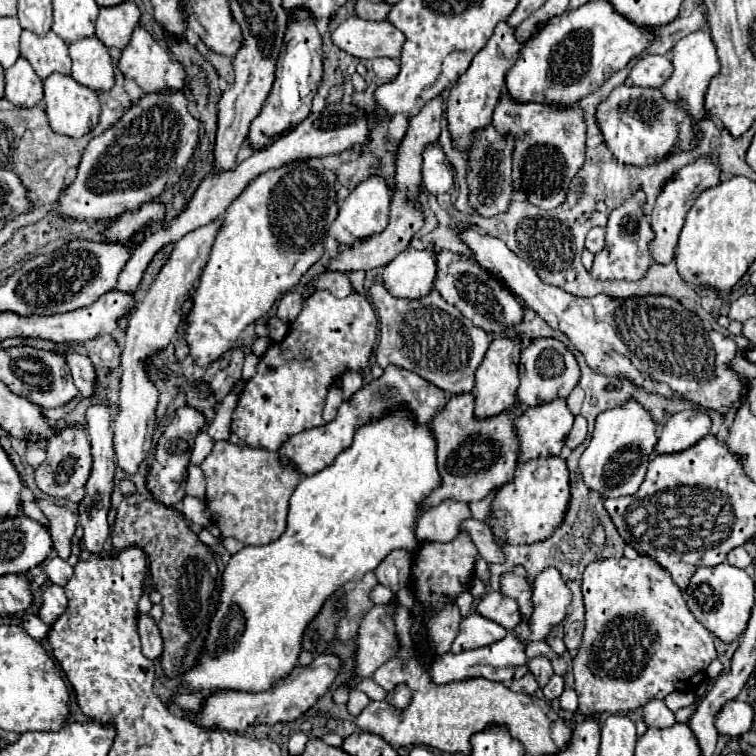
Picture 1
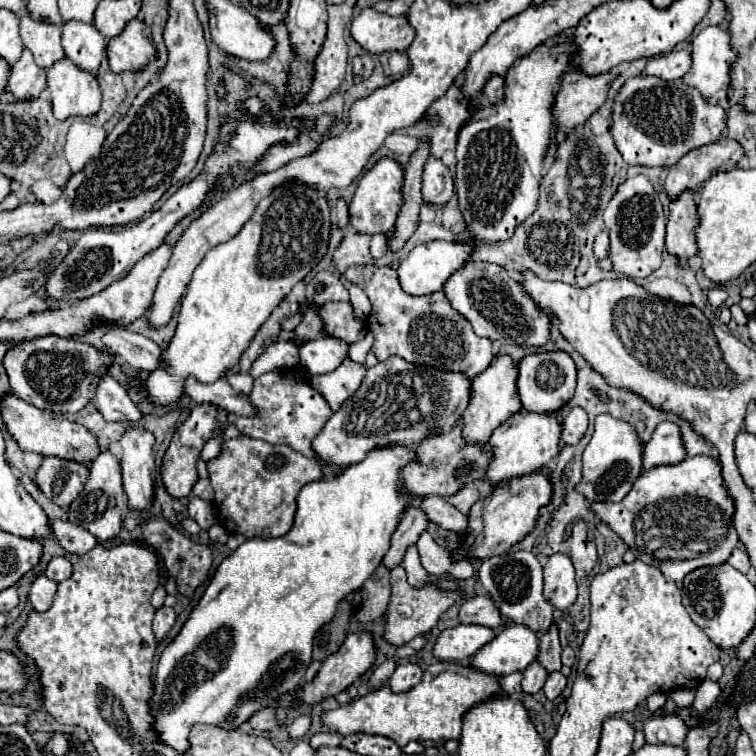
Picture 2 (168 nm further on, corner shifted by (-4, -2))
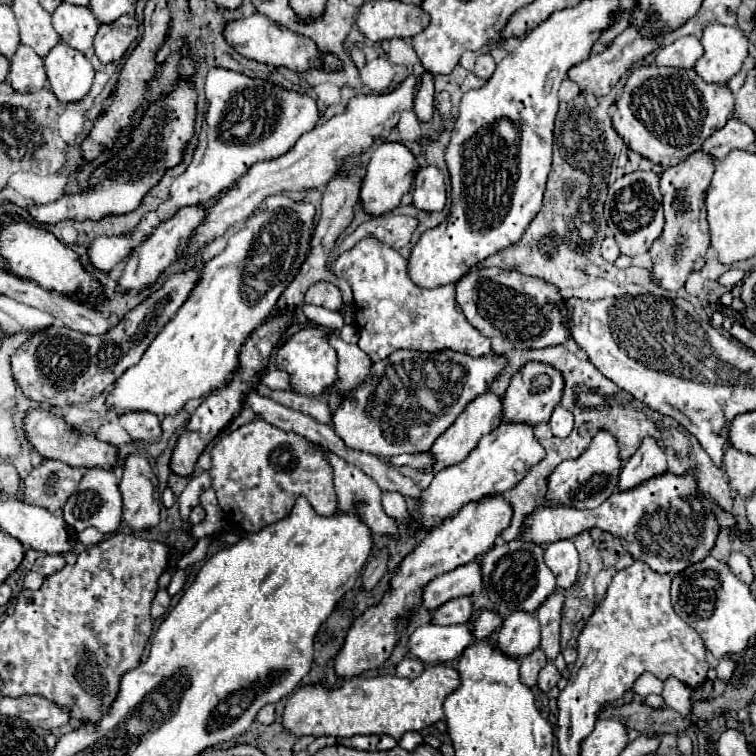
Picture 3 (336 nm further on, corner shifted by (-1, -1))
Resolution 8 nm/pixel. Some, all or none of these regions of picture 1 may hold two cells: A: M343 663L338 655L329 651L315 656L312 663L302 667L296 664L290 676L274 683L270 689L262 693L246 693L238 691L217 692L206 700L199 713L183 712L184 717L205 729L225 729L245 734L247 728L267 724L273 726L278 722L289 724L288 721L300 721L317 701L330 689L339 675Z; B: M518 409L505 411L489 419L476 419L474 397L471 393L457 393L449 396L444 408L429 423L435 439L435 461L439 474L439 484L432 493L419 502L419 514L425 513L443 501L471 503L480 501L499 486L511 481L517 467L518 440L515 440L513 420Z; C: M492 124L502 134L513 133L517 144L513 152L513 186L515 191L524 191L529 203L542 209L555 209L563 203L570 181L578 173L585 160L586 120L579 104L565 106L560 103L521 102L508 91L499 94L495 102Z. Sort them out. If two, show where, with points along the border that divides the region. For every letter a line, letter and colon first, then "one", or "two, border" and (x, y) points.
A: one
B: one
C: one

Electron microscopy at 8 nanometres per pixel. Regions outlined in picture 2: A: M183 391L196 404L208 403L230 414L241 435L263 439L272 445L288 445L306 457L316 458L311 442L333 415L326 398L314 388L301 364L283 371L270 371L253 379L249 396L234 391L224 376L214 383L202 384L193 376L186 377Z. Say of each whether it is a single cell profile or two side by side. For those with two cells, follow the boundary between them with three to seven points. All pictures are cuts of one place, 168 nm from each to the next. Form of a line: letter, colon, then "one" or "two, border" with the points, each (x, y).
A: two, border (249, 396), (249, 402), (254, 409), (254, 414), (251, 416), (237, 415), (234, 417)

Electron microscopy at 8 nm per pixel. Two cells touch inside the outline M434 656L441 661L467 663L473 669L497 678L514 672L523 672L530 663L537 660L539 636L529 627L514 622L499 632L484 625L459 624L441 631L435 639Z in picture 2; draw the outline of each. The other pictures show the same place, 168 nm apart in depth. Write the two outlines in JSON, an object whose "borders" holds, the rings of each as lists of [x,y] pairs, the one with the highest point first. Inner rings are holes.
{"borders":[[[[514,622],[497,632],[496,637],[481,647],[467,665],[497,678],[514,672],[523,672],[537,660],[539,636],[529,627]]],[[[459,624],[441,631],[435,639],[434,656],[441,661],[468,663],[481,647],[496,637],[497,631],[484,625]]]]}

